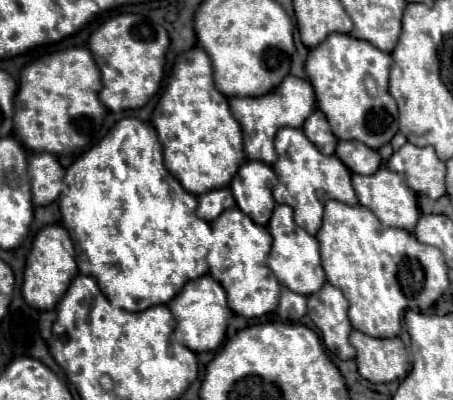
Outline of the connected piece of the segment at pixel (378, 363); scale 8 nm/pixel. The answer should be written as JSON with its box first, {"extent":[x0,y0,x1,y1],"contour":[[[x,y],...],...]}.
{"extent":[351,331,411,383],"contour":[[[351,331],[351,345],[357,349],[357,369],[371,383],[389,383],[409,373],[411,359],[399,337],[377,339],[361,331]]]}

